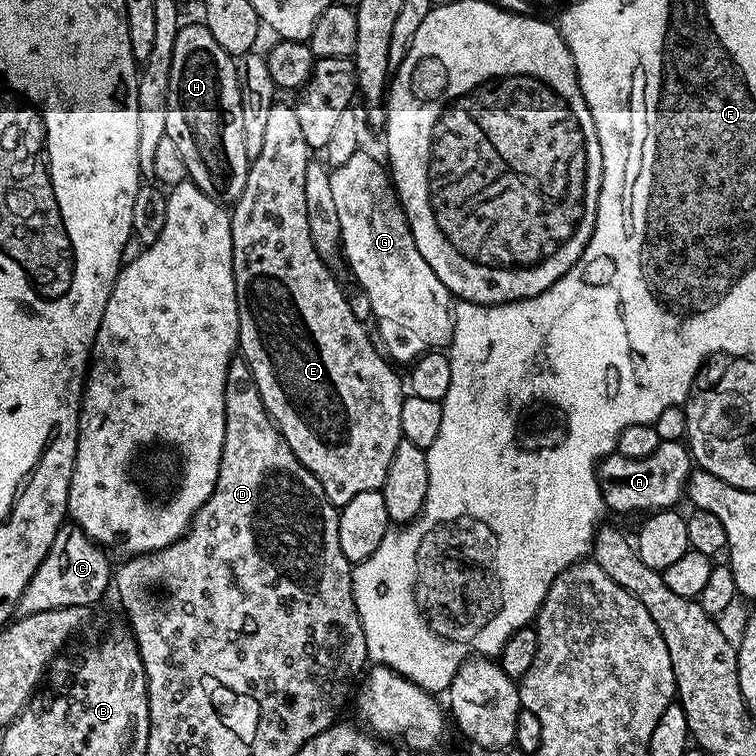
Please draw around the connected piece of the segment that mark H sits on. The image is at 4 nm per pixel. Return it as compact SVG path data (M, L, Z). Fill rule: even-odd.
M185 23L174 38L174 58L170 62L170 94L166 110L164 135L178 146L182 162L186 162L188 179L210 198L231 206L244 192L250 158L246 154L246 134L242 122L242 94L240 93L240 72L237 61L214 42L214 34L203 23Z

